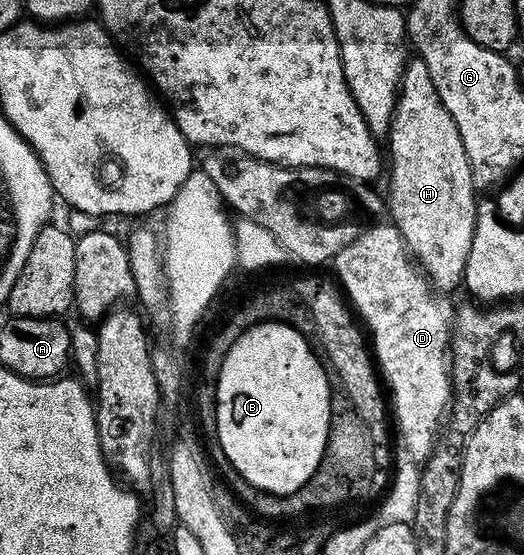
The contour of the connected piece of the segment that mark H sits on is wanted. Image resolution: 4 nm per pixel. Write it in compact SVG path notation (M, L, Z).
M419 58L409 59L400 75L400 92L387 140L386 152L392 155L387 215L392 215L391 223L396 225L432 287L444 294L451 293L451 288L464 279L466 258L474 238L478 189L472 181L472 167L466 158L466 146L462 146L462 136L434 90L430 70Z

